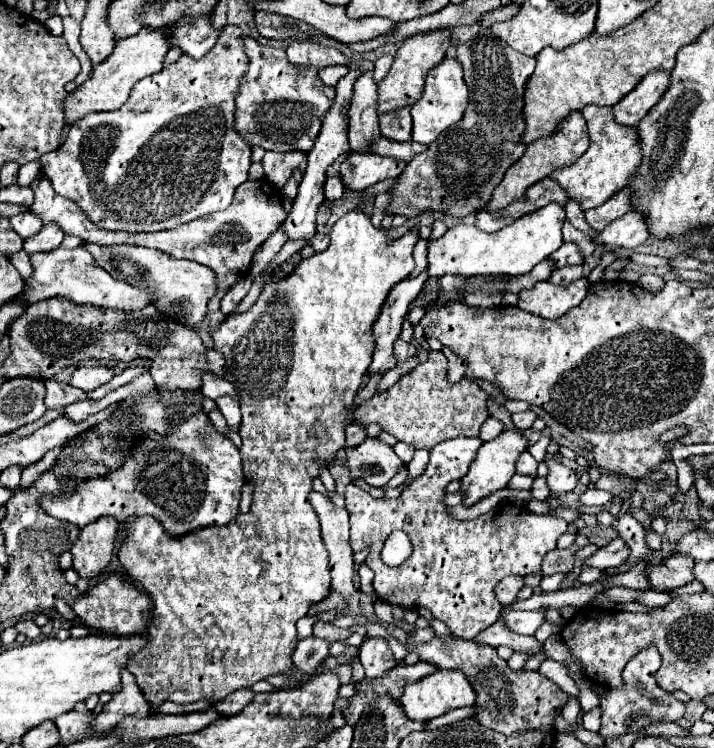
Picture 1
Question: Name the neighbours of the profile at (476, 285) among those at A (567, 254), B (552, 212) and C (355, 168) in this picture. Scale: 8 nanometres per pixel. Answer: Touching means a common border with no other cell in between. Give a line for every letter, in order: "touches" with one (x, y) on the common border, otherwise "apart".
A: touches (553, 261)
B: touches (494, 275)
C: apart

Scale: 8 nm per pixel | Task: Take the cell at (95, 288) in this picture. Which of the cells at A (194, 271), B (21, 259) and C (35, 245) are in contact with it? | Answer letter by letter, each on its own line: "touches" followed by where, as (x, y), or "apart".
A: touches (116, 277)
B: touches (31, 267)
C: touches (44, 251)

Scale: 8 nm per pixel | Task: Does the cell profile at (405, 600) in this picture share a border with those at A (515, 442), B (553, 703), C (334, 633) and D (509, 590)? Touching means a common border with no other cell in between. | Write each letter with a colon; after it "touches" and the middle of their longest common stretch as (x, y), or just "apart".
A: touches (472, 461)
B: touches (462, 637)
C: apart
D: touches (499, 581)

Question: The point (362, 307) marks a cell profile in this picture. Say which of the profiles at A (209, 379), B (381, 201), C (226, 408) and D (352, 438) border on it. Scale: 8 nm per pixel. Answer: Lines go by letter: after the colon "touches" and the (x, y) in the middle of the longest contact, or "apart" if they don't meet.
A: touches (233, 385)
B: touches (374, 224)
C: touches (240, 414)
D: touches (344, 436)

